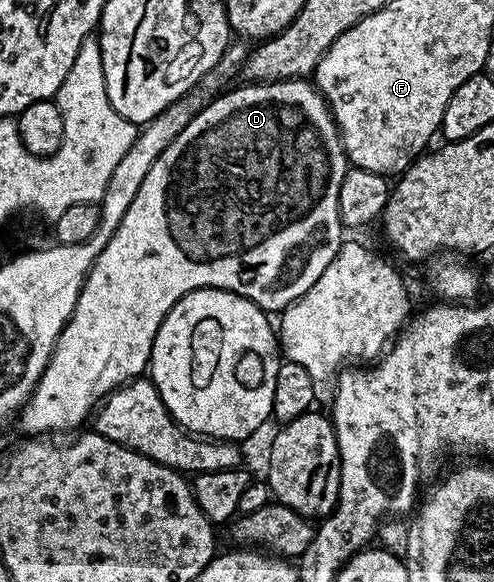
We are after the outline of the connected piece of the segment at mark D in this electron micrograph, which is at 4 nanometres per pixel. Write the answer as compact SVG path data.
M285 79L279 83L246 83L241 85L235 91L227 90L225 93L219 94L217 97L211 98L206 106L194 116L193 121L184 129L184 133L180 133L180 137L176 137L176 141L172 141L172 145L168 145L168 149L164 149L164 153L160 153L160 157L156 161L156 165L152 165L152 169L148 169L148 177L144 177L144 185L140 185L140 193L136 193L136 201L132 201L132 205L128 205L128 213L124 213L124 221L120 221L120 229L116 229L116 233L112 237L112 241L108 241L108 245L104 245L104 249L100 253L100 257L96 257L96 261L92 265L92 269L86 274L84 285L80 289L80 297L76 301L76 305L72 309L72 313L68 317L68 321L64 325L64 329L60 333L60 337L54 342L54 348L50 354L48 365L44 369L44 373L40 377L40 381L34 387L33 393L30 394L30 399L23 405L21 411L16 416L16 423L26 430L25 434L30 437L42 437L47 433L54 433L50 431L70 431L74 433L79 430L78 427L82 422L89 420L93 416L97 406L116 390L117 387L122 387L125 383L130 382L131 379L137 379L149 368L150 354L152 353L152 345L156 333L160 329L160 325L164 321L164 317L181 299L188 293L200 290L201 287L215 287L221 291L231 291L237 295L242 295L245 299L251 299L255 305L262 308L267 313L281 312L290 304L297 302L302 295L308 293L312 285L316 284L317 279L327 269L329 263L337 255L337 251L341 249L344 240L344 228L342 225L342 218L338 215L338 198L340 197L340 181L344 181L346 172L348 170L348 160L346 157L346 150L342 147L342 136L338 133L338 126L334 123L334 114L331 113L330 108L322 94L314 86L313 82L306 79Z

